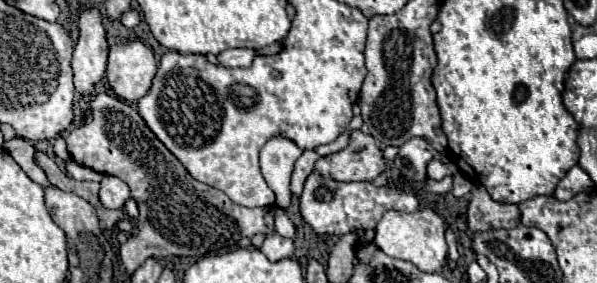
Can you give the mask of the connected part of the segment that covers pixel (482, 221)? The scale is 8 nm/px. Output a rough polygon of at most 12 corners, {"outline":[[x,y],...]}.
{"outline":[[474,186],[468,204],[472,232],[514,228],[516,204],[500,204],[484,186]]}

